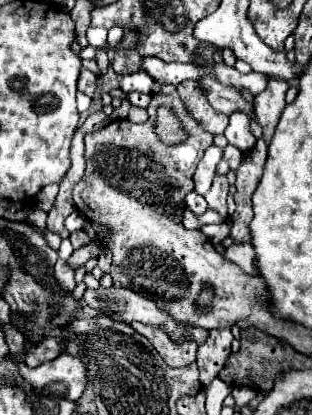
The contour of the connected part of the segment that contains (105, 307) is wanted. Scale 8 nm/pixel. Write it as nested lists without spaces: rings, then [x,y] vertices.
[[[100,287],[98,291],[86,289],[84,301],[90,307],[98,309],[102,315],[112,317],[114,321],[122,321],[122,323],[140,321],[146,325],[160,325],[162,329],[168,331],[172,339],[192,337],[198,343],[204,343],[209,335],[209,331],[202,327],[188,329],[184,325],[174,323],[174,319],[164,315],[152,301],[140,297],[130,289],[118,289],[118,287]]]

